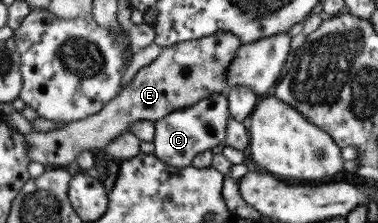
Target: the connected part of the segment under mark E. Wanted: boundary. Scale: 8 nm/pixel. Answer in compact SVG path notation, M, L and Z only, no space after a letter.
M221 31L206 38L188 40L170 47L164 47L158 59L154 63L140 69L134 76L134 79L124 87L117 97L96 115L91 115L83 120L69 122L66 127L59 127L52 131L35 131L34 133L26 134L31 161L40 162L44 165L49 163L55 165L55 167L66 166L68 163L77 161L78 156L86 150L97 151L105 149L118 136L129 132L130 123L134 123L134 121L146 119L155 123L159 119L170 115L170 113L174 113L174 111L196 105L196 103L212 97L214 94L228 93L227 71L242 44L243 41L234 33Z

